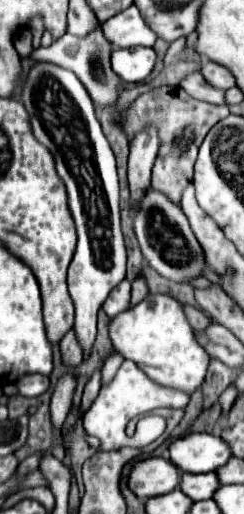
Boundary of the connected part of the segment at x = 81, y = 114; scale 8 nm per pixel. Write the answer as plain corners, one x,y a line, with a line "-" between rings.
39,62
31,72
27,74
27,80
21,90
21,102
27,108
31,116
31,126
35,138
43,142
51,154
55,154
59,176
63,178
69,194
69,208
73,214
73,220
77,224
77,250
69,266
69,294
75,304
75,336
79,340
79,346
83,348
83,360
89,358
95,334
97,334
97,310
109,296
109,292
125,278
125,244
121,234
121,210
119,210
119,182
117,182
117,170
115,170
115,156
113,150
101,132
101,124
95,118
93,102
87,94
87,90
81,86
79,78
57,64
51,62

